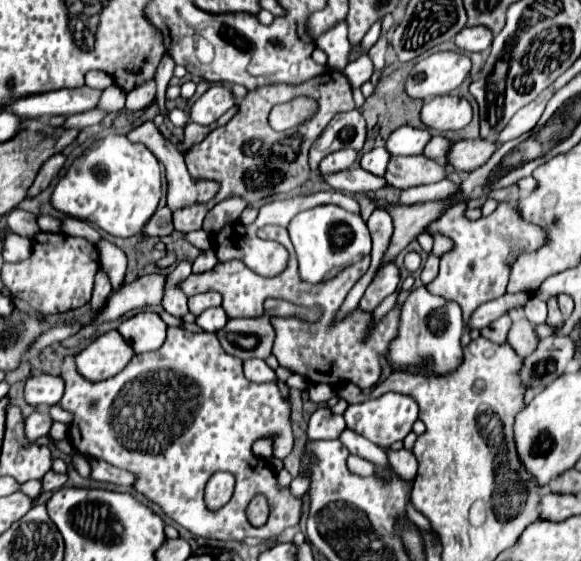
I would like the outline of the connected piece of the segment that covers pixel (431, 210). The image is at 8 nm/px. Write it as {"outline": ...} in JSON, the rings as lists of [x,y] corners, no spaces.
{"outline":[[[376,202],[376,204],[386,208],[394,218],[394,234],[390,238],[390,246],[382,256],[380,268],[392,262],[442,212],[442,204],[434,204],[434,202],[414,204],[414,206],[400,206],[400,204],[386,204],[386,202]]]}

